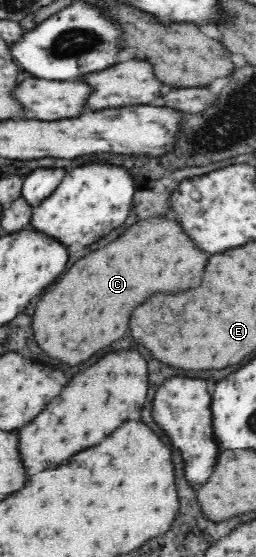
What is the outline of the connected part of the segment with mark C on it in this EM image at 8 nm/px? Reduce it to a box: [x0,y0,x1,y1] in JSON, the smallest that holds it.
[33,217,209,365]

